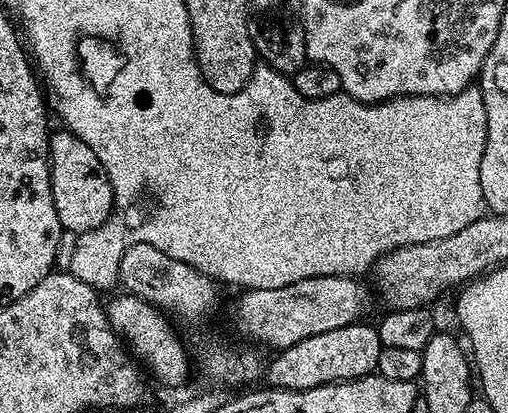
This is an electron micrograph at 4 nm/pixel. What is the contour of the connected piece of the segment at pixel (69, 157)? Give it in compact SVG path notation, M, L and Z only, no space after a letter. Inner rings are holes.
M64 128L54 129L49 135L49 171L51 194L55 200L55 212L59 212L62 231L76 236L91 228L99 228L113 213L113 188L107 180L99 156L79 140L79 136Z

